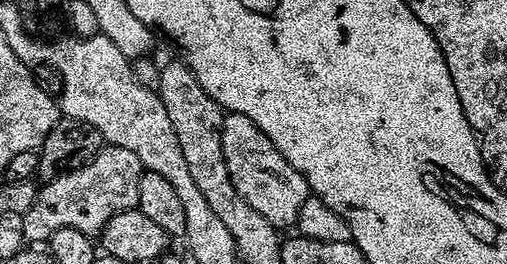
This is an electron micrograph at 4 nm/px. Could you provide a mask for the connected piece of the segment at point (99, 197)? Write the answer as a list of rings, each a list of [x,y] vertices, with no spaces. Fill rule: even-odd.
[[[102,145],[101,151],[87,164],[68,170],[38,189],[31,208],[20,215],[21,234],[29,244],[48,243],[59,228],[79,228],[90,236],[100,235],[101,229],[119,212],[137,209],[139,180],[143,167],[139,156],[128,148]]]

